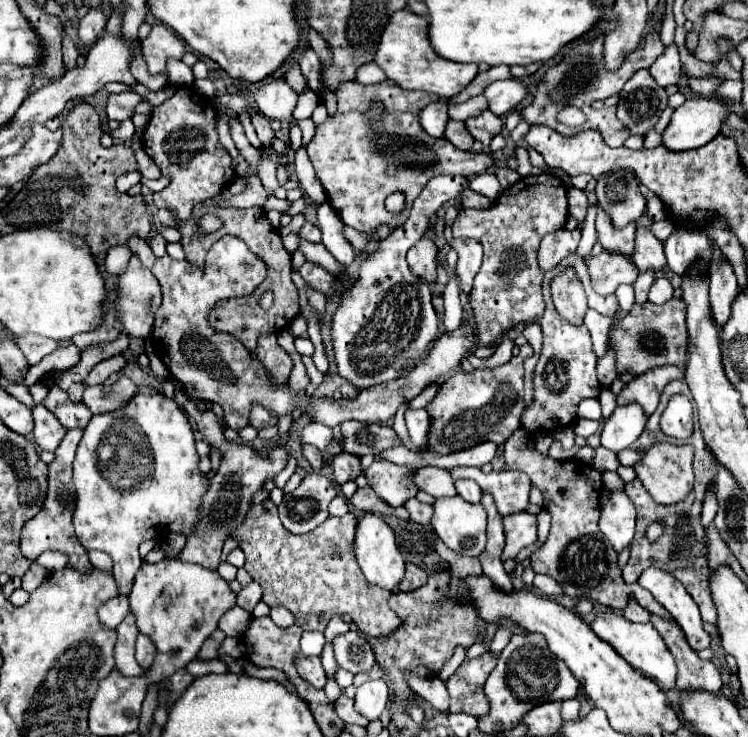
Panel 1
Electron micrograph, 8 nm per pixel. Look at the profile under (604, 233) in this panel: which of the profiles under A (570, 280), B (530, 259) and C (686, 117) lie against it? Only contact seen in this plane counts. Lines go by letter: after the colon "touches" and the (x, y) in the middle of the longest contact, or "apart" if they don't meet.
A: apart
B: apart
C: apart

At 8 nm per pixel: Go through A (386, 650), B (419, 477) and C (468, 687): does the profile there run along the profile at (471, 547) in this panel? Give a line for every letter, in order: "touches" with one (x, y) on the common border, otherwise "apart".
A: touches (449, 547)
B: touches (446, 496)
C: apart

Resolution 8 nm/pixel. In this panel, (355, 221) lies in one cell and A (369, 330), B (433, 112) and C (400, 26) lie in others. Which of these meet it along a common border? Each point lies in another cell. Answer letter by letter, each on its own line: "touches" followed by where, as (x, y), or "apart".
A: touches (423, 189)
B: touches (421, 124)
C: touches (411, 89)

